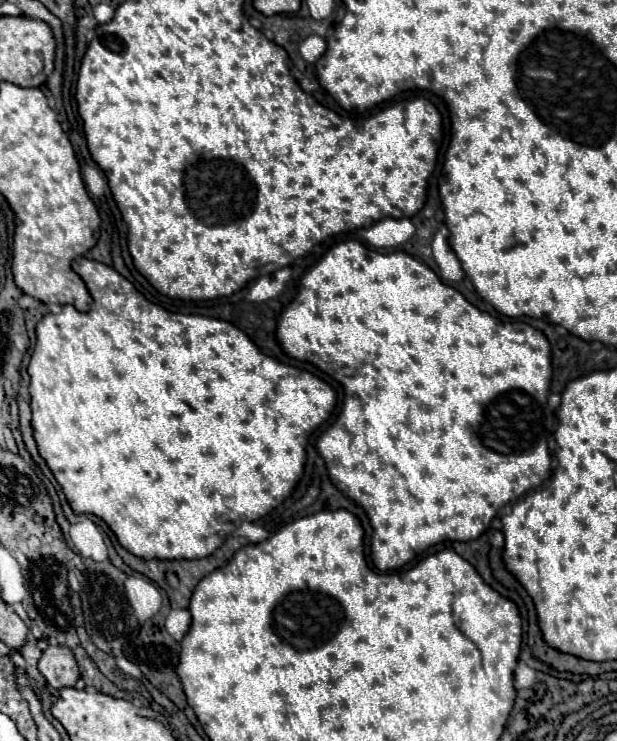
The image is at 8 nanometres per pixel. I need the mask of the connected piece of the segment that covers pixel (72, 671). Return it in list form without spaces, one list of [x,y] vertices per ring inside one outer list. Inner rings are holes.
[[[49,645],[43,651],[37,669],[43,673],[47,683],[55,689],[73,687],[79,679],[79,667],[75,663],[71,649],[61,645]]]

